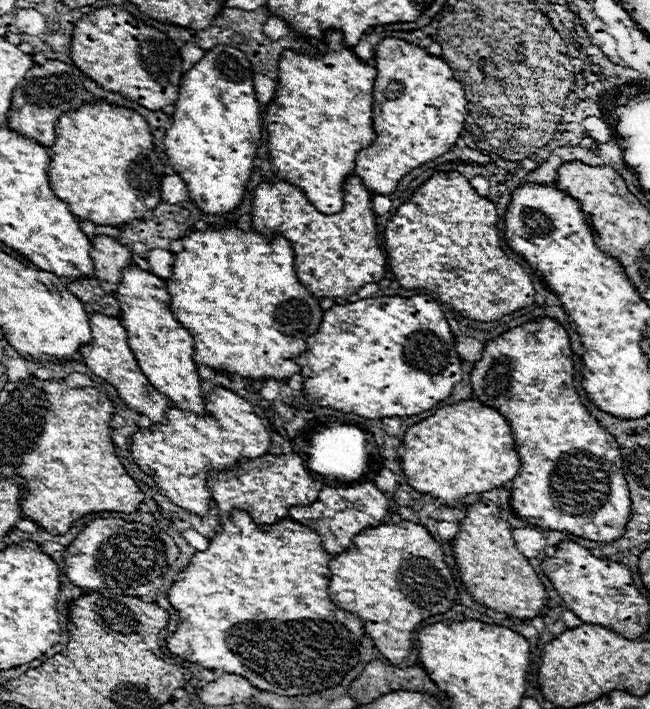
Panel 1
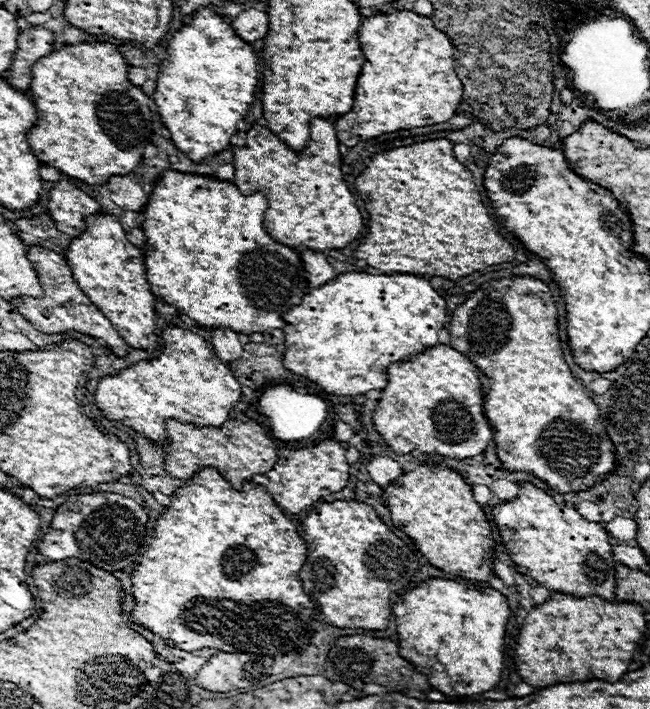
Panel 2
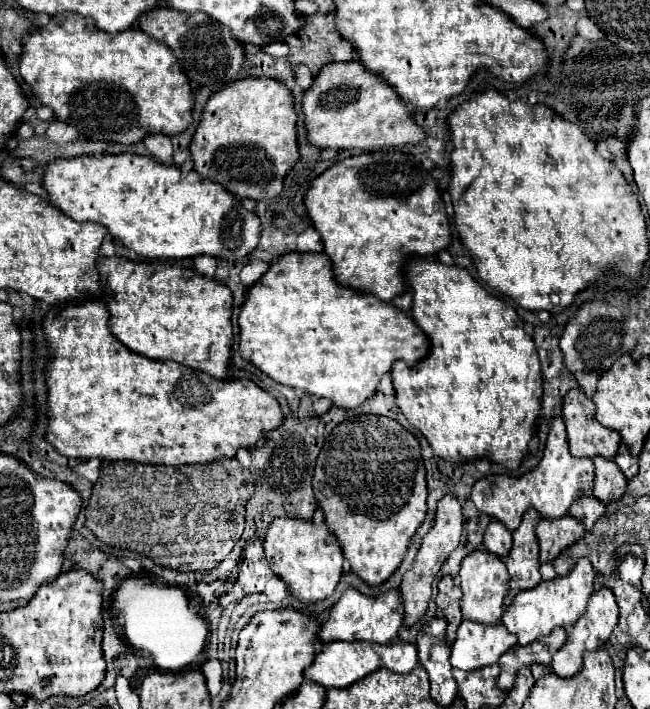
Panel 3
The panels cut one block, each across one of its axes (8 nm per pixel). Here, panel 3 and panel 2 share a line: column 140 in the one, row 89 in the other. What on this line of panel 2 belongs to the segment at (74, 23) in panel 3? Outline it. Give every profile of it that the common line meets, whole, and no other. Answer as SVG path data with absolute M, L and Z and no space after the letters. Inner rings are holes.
M68 44L62 46L62 50L54 50L32 66L30 94L34 96L34 106L38 110L38 120L28 132L30 148L40 162L58 168L70 178L100 186L112 176L128 176L142 162L144 148L152 144L156 114L148 108L150 98L128 80L128 64L112 44Z

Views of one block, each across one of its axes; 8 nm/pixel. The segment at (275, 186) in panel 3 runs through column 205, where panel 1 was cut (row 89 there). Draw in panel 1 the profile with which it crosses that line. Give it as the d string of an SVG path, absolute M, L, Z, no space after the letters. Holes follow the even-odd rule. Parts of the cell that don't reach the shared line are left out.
M102 6L80 18L74 24L70 52L74 66L88 78L148 110L162 110L178 98L178 86L184 76L178 46L158 28L138 22L128 10Z

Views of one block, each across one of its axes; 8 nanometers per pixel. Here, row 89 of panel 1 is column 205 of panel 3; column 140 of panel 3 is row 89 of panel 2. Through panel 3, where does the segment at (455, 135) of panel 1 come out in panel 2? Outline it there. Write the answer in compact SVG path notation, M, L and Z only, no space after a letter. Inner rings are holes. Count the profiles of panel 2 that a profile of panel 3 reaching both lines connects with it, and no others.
M410 10L388 16L368 16L360 26L364 66L356 82L354 108L334 122L340 144L352 148L358 142L420 126L448 122L462 100L462 84L454 72L448 36L434 28L432 20Z

